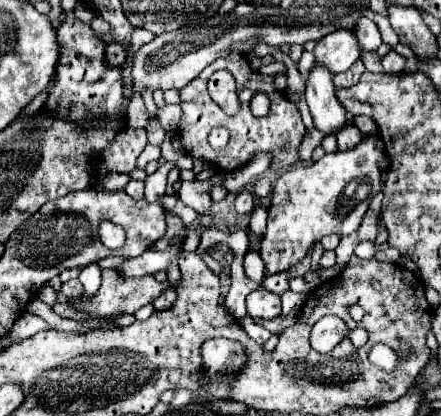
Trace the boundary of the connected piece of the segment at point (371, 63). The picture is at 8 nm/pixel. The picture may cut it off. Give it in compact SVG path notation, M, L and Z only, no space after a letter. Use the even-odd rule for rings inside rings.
M362 52L362 62L364 62L364 66L366 66L368 72L384 72L384 68L382 68L382 58L380 58L376 52L372 52L372 54Z

